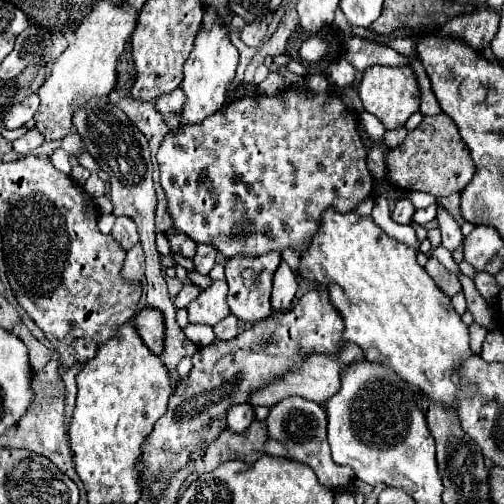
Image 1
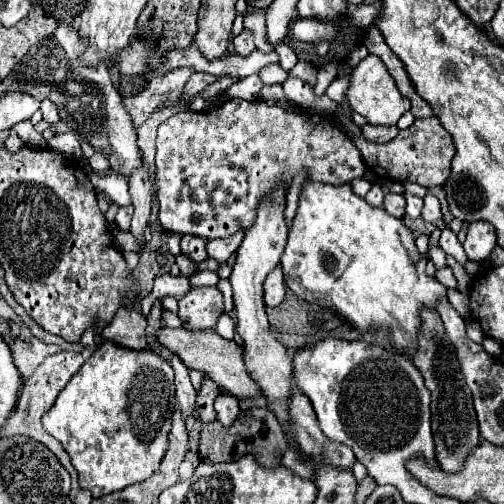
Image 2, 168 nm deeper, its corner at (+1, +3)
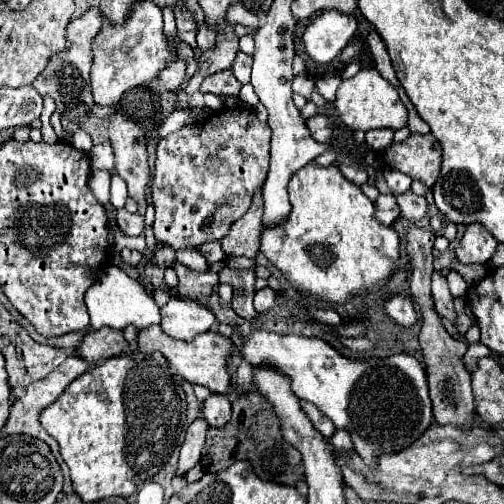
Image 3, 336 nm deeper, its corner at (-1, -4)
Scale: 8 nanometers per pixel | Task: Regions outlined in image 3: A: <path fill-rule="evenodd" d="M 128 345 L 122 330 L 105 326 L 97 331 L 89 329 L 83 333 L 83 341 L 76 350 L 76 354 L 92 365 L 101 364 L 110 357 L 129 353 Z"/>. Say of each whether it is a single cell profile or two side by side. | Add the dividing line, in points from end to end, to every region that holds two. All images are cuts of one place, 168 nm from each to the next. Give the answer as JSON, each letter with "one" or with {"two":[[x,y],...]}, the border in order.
{"A":"one"}

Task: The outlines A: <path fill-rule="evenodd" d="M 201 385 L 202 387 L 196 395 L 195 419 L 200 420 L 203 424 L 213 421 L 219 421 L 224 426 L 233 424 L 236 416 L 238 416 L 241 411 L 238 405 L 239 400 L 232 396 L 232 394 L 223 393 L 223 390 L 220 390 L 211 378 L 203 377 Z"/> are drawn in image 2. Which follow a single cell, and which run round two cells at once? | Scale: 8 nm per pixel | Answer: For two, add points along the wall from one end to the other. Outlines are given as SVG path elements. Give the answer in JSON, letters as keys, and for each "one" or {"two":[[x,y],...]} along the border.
{"A":{"two":[[222,393],[213,400],[213,409],[217,420]]}}

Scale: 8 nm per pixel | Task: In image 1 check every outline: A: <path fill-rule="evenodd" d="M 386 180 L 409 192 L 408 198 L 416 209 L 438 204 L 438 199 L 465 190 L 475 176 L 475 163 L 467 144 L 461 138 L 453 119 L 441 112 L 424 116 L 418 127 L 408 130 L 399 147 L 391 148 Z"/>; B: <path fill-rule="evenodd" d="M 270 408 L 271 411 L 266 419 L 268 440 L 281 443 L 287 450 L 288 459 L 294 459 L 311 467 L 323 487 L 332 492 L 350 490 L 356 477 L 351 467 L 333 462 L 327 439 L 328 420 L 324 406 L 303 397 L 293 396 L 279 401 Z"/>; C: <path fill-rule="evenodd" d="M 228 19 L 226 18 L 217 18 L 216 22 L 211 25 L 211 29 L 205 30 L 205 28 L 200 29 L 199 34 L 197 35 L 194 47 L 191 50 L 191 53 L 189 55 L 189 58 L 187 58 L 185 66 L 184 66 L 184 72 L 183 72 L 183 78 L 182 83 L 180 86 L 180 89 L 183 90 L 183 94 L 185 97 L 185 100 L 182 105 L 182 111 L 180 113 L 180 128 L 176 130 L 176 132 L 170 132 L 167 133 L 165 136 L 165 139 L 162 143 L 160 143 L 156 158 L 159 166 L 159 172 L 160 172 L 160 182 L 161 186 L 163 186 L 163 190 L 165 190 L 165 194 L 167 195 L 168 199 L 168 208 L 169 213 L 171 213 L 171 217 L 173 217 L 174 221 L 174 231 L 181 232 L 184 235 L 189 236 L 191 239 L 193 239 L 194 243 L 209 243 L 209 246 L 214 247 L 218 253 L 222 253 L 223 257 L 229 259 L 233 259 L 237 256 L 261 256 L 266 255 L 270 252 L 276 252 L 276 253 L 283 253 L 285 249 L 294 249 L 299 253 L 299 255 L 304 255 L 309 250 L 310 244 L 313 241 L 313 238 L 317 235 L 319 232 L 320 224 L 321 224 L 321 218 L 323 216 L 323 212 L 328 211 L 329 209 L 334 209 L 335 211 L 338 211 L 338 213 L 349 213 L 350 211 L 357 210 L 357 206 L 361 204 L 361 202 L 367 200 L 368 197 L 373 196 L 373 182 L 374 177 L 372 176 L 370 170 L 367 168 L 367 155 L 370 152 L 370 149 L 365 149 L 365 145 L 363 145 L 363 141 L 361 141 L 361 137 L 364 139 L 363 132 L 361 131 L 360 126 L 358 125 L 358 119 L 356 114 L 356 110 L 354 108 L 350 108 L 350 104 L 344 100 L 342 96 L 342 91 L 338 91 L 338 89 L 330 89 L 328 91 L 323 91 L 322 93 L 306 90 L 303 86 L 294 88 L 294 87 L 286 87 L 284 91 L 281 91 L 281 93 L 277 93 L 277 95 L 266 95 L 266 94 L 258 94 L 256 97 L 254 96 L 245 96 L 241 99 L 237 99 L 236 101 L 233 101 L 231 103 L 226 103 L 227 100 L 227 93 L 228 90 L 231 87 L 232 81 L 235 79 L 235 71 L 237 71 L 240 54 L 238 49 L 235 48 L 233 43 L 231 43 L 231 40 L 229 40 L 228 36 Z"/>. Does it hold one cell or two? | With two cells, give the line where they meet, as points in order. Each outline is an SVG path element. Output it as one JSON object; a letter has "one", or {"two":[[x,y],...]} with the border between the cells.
{"A":{"two":[[409,193],[412,190],[423,190],[430,192],[437,199]]},"B":"one","C":{"two":[[226,104],[200,122],[180,128]]}}

